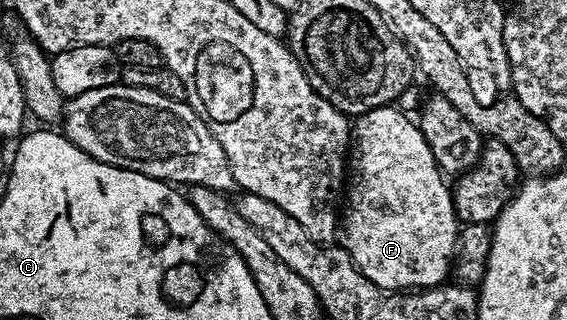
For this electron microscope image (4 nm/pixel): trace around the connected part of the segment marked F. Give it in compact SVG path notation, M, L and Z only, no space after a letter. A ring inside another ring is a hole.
M394 104L377 106L375 110L369 110L367 114L359 114L352 122L352 169L348 174L348 194L354 199L350 202L350 211L345 211L344 225L341 227L340 242L346 251L350 254L350 259L356 263L358 270L372 284L376 284L381 290L391 292L413 292L415 290L424 290L431 286L440 286L447 281L448 275L452 270L452 259L454 257L454 248L458 245L458 232L460 223L458 217L454 215L454 195L451 187L446 186L447 179L441 170L438 169L436 160L428 148L428 144L422 135L422 129L418 127L417 121L407 111Z

